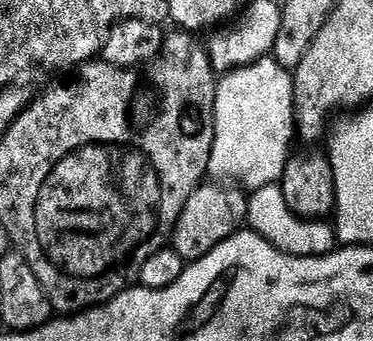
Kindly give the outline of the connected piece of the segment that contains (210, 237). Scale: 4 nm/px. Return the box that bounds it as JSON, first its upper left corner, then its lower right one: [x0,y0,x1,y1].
[170,180,248,263]

